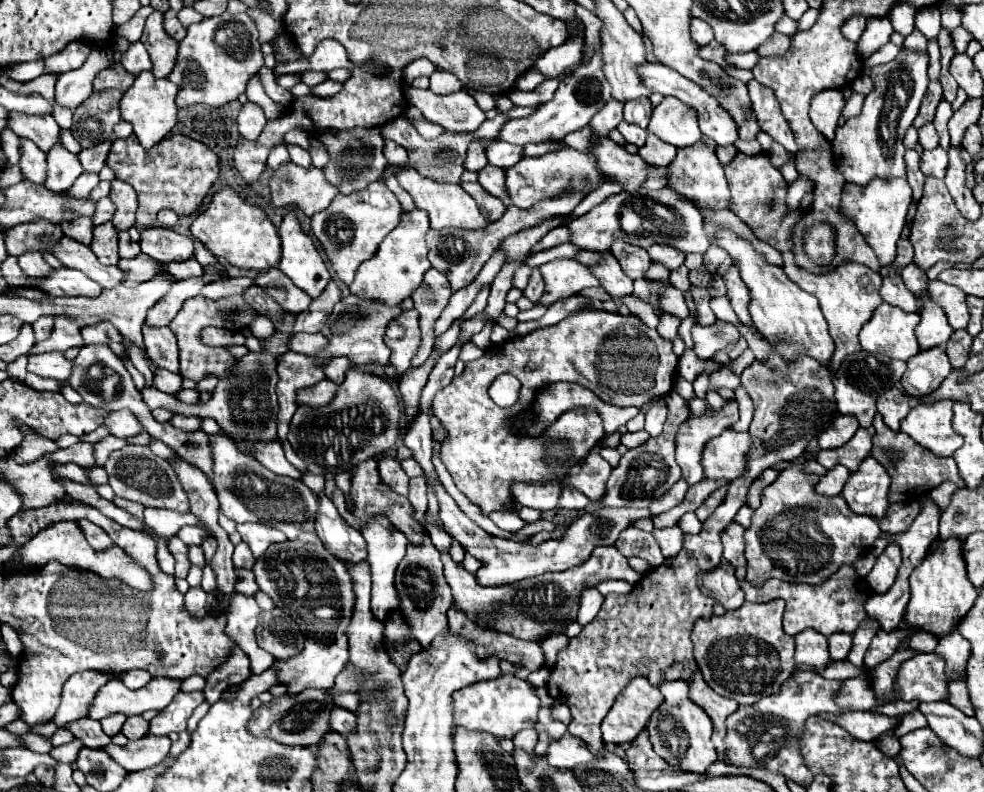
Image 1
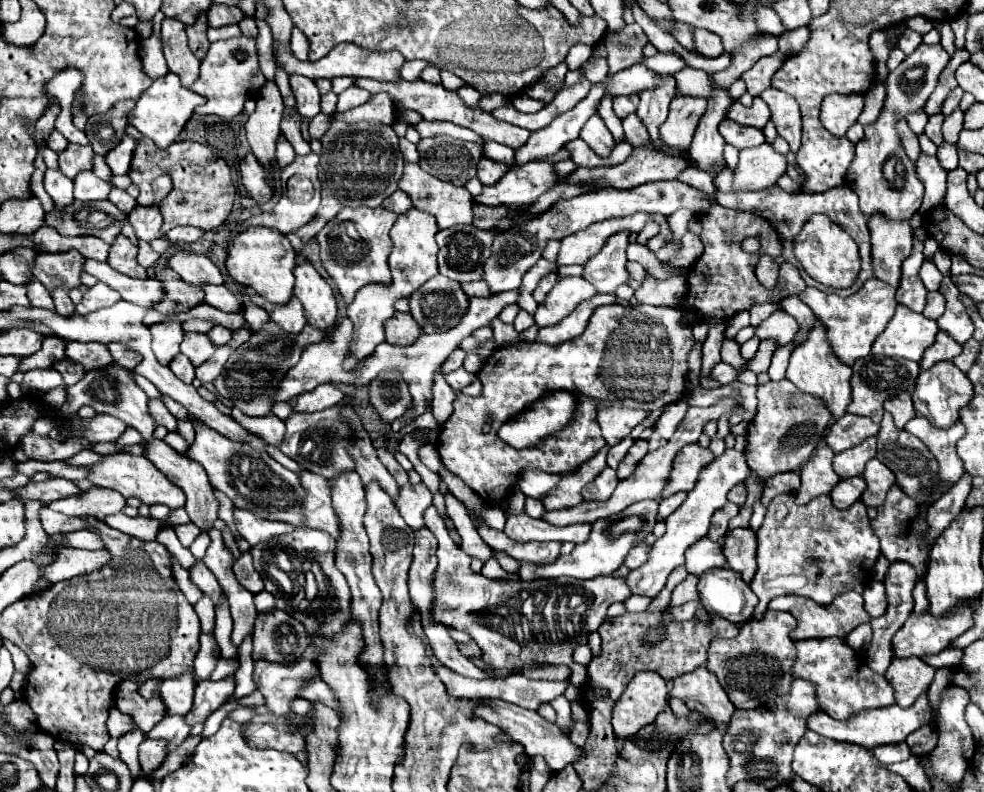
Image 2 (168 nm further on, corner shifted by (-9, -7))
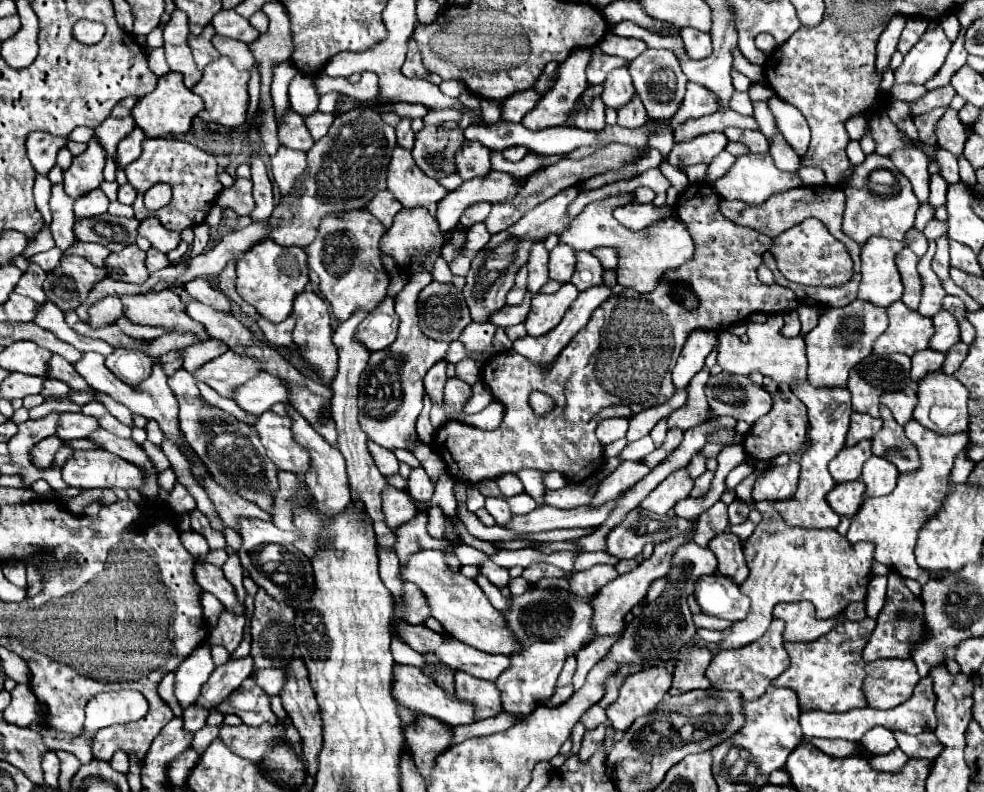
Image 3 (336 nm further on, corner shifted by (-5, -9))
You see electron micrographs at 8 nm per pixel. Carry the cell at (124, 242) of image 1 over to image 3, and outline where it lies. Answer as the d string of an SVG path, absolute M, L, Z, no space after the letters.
M151 247L151 249L147 251L145 265L147 265L149 273L153 273L153 271L159 271L159 269L163 269L163 267L171 265L171 263L169 263L169 259L167 259L167 255L165 255L165 253L159 253L159 251L155 251L155 249Z

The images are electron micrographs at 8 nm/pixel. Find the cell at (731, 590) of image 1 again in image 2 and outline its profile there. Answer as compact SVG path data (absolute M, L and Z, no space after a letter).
M721 569L703 573L699 577L697 591L707 611L725 617L731 623L741 625L753 617L757 597L735 571Z

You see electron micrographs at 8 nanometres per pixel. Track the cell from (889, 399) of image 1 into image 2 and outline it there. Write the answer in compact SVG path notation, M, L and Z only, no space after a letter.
M899 393L897 397L889 399L885 403L885 409L893 415L895 419L895 425L899 429L903 429L907 425L909 419L913 419L917 413L915 413L915 407L913 407L913 401L911 401L911 393Z

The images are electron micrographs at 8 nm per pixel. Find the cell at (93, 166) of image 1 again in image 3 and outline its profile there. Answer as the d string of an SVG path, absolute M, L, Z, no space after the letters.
M135 127L135 131L131 131L117 147L117 167L125 169L131 161L135 161L141 155L141 143L143 143L143 131L139 131L139 127Z

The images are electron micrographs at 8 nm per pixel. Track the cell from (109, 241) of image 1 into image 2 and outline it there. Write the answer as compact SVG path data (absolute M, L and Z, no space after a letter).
M117 237L117 241L111 245L109 251L109 259L107 263L117 269L119 273L127 275L127 277L135 277L135 279L147 279L147 271L137 263L137 247L125 237Z

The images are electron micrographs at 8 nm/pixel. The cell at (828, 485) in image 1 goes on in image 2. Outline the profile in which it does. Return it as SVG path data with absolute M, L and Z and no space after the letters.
M851 477L851 479L841 479L833 491L831 491L831 501L837 509L847 509L855 501L861 499L861 493L865 489L865 479L863 477Z

